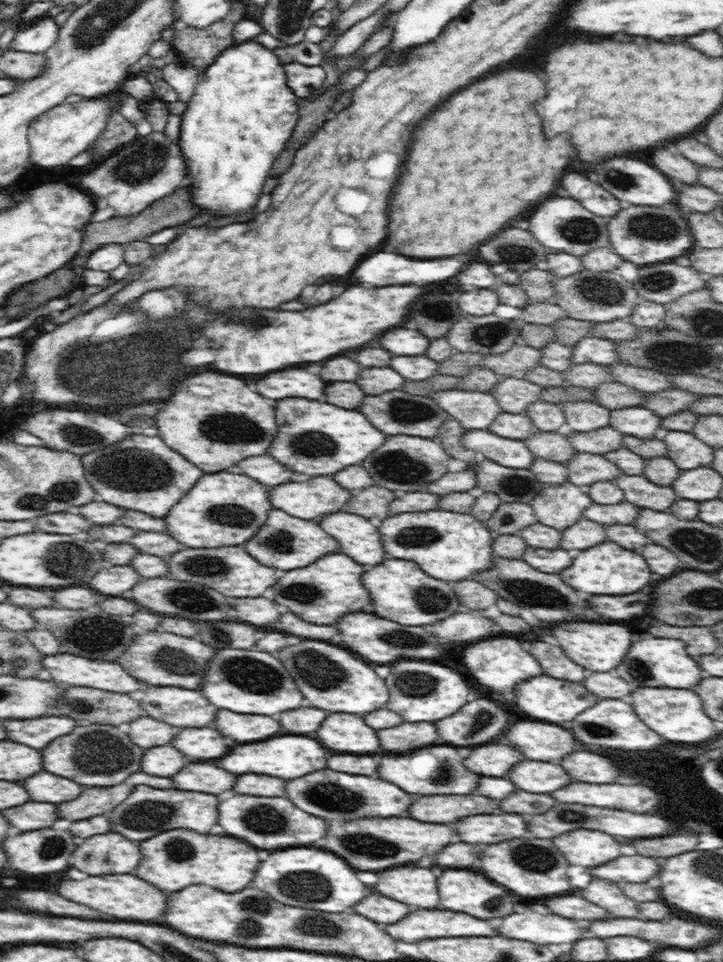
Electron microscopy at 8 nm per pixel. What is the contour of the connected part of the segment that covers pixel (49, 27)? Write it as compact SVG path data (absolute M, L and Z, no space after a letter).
M42 17L15 34L10 49L43 55L57 41L59 30L54 18Z

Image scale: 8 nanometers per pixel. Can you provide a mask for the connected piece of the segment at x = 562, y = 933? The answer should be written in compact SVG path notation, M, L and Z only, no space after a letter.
M508 914L500 918L500 936L528 940L536 944L570 944L584 938L590 922L561 918L556 914Z

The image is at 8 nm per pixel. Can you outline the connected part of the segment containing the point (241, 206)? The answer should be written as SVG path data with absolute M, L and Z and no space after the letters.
M244 40L237 42L224 48L224 50L216 56L211 65L208 65L204 72L200 74L198 84L196 84L193 90L194 95L187 103L187 109L181 114L181 131L178 138L178 143L181 146L182 158L186 158L185 164L188 164L188 170L190 170L190 176L194 178L192 180L192 186L194 186L194 204L200 206L202 210L206 212L212 212L216 216L228 216L228 214L238 214L238 212L244 212L248 208L252 208L258 200L258 194L262 192L262 186L264 186L264 178L268 178L268 172L270 172L270 162L274 162L274 158L282 152L282 148L286 146L288 138L292 136L292 130L296 126L296 120L298 120L298 103L300 98L288 88L286 84L286 74L284 74L284 66L278 60L278 56L274 51L261 43L252 42L252 40Z

